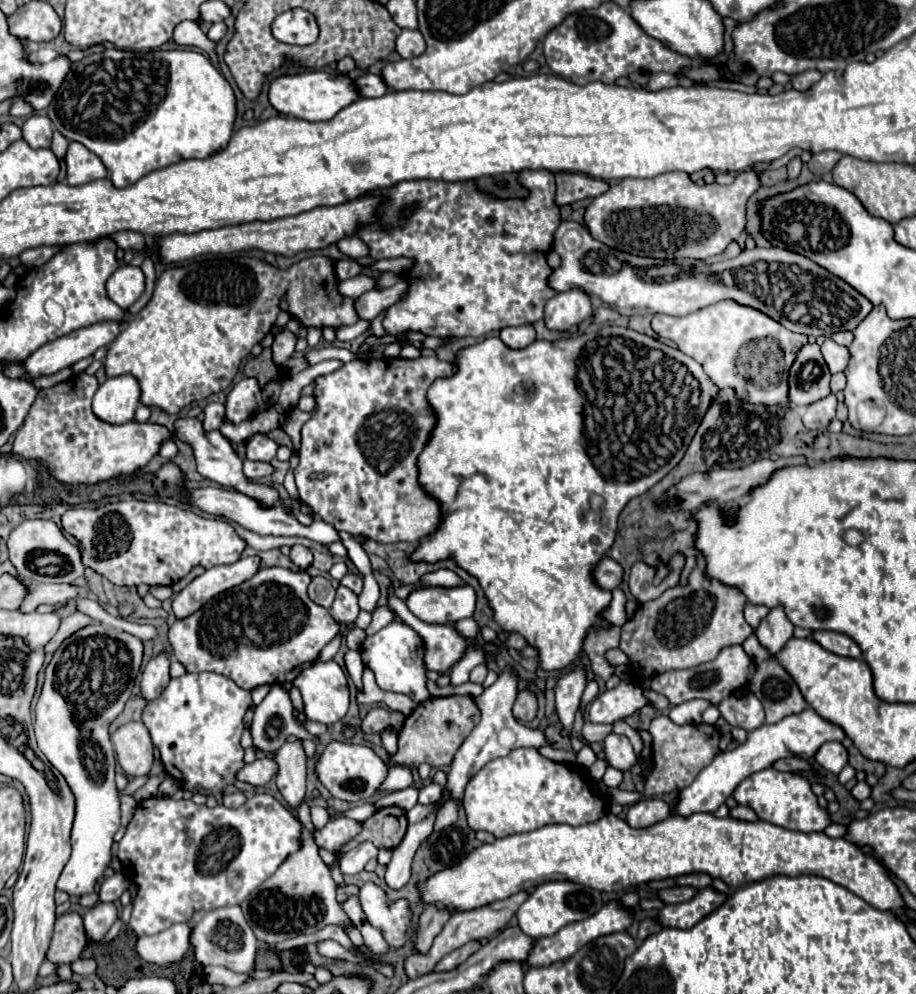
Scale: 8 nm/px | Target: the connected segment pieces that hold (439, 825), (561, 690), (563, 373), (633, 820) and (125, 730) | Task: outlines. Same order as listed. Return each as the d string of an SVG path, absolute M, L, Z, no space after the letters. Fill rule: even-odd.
M447 800L447 802L437 810L433 832L439 832L439 830L443 830L443 828L455 824L455 822L457 822L459 808L461 808L461 802L459 802L459 800Z
M575 666L567 674L563 674L555 686L555 706L557 716L561 720L561 734L571 738L571 728L575 722L575 714L579 710L581 694L587 686L585 666Z
M623 328L621 332L605 332L605 334L591 334L581 336L581 338L565 338L557 342L547 342L547 340L537 340L529 344L523 350L511 350L507 348L499 338L485 338L483 342L463 348L459 352L457 360L457 374L451 378L439 378L431 384L427 398L429 404L435 410L437 416L437 426L431 432L431 440L427 448L419 456L419 484L441 502L443 508L443 522L441 526L431 534L427 542L421 540L419 548L413 552L413 560L425 560L425 562L437 562L443 558L453 556L461 568L465 568L469 574L477 576L481 582L485 596L489 598L489 604L495 612L495 620L509 632L519 632L523 634L531 646L539 648L539 660L545 670L563 670L565 666L573 664L583 646L583 638L587 634L587 628L591 626L609 626L609 622L601 620L597 614L609 606L611 592L597 588L591 568L593 564L611 548L617 532L617 516L625 508L625 504L635 498L645 494L651 486L655 486L661 478L665 478L683 458L691 438L697 432L697 426L701 424L701 418L705 416L703 412L709 410L709 404L717 400L719 388L707 378L703 372L701 364L697 364L691 356L685 356L681 350L671 348L661 342L661 348L649 348L645 344L649 340L647 334ZM617 334L617 344L609 344L609 338ZM601 496L605 500L605 506L593 508L591 498Z
M649 798L649 800L641 800L633 806L629 806L627 822L633 828L647 828L647 826L653 826L653 824L665 820L669 814L671 814L671 806L665 800Z
M127 722L119 726L113 736L117 762L127 776L143 776L153 764L153 742L143 722Z

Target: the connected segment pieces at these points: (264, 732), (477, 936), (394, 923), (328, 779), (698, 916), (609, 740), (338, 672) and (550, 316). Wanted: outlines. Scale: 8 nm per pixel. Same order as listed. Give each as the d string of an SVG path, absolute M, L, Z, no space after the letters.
M271 684L269 694L255 708L251 722L253 744L261 752L275 752L289 736L305 736L307 732L293 716L293 704L289 690L279 684Z
M517 892L517 894L513 894L513 896L505 898L505 900L497 900L497 902L493 902L493 904L487 904L487 906L481 906L481 908L475 908L475 910L469 910L469 912L455 912L455 914L449 918L449 922L443 926L443 930L437 934L437 938L435 938L435 942L433 942L433 946L431 946L431 950L429 950L427 956L415 954L415 956L409 956L409 958L405 960L407 976L409 976L409 978L415 978L415 976L429 974L429 972L435 968L435 964L437 964L445 954L449 954L449 952L453 952L453 950L461 948L463 944L467 944L467 942L471 942L471 940L483 940L483 938L489 940L489 938L493 938L499 930L503 930L503 928L509 924L509 920L511 920L513 914L517 912L517 908L519 908L527 898L529 898L527 892Z
M373 882L361 886L359 902L367 922L383 932L389 948L391 950L401 948L405 944L405 936L413 918L409 902L405 898L387 902L385 890Z
M331 742L317 762L319 780L333 794L333 798L341 798L345 802L355 802L355 804L369 802L377 794L379 786L387 778L387 770L389 766L369 746L347 744L347 742Z
M713 886L703 888L687 902L681 904L669 904L661 910L659 922L669 928L693 928L699 920L703 920L707 914L711 914L715 908L725 904L727 894L717 892Z
M609 732L607 738L603 740L603 752L605 752L607 762L611 766L623 770L623 772L629 770L637 762L629 738L627 736L619 736L615 732Z
M315 660L305 668L305 680L294 680L293 686L301 692L307 720L335 724L345 718L349 710L347 676L335 660Z
M581 290L559 292L545 306L545 326L549 330L565 332L571 326L581 324L593 314L591 300Z

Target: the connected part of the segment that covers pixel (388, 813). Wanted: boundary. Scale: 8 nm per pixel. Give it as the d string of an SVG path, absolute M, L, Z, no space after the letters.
M397 806L381 808L381 810L377 810L375 816L371 816L369 820L363 822L363 832L359 836L355 836L349 844L345 844L341 854L355 848L357 844L361 844L365 840L373 842L377 848L395 848L403 840L405 830L407 830L405 810L401 810Z

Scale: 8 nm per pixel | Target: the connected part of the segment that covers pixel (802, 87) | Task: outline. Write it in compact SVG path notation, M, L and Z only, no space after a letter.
M807 70L807 72L801 72L801 74L793 76L791 86L793 86L795 90L799 90L799 92L805 92L805 90L809 90L813 84L817 84L817 80L821 80L821 72L817 72L817 70Z

